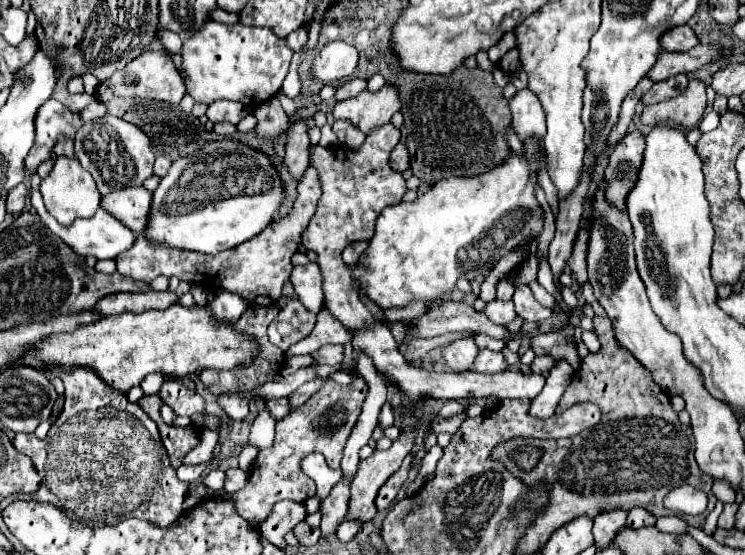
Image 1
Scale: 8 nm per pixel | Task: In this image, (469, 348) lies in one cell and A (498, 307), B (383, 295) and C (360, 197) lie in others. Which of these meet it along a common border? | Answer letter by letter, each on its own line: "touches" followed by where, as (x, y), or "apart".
A: apart
B: apart
C: touches (458, 371)

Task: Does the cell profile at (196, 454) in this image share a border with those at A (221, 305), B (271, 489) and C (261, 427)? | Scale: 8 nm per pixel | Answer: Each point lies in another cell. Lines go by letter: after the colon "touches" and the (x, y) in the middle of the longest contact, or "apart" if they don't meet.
A: apart
B: apart
C: apart

